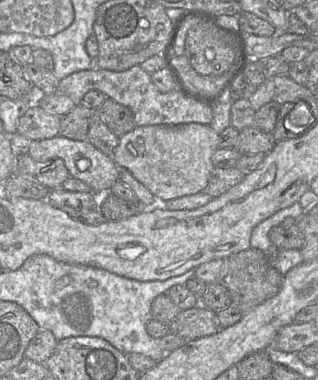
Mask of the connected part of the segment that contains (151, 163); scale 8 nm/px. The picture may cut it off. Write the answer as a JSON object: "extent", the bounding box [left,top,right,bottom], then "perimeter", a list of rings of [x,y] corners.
{"extent":[112,123,218,202],"perimeter":[[[186,123],[180,125],[148,125],[135,127],[119,138],[112,158],[119,168],[127,169],[142,183],[158,202],[204,192],[213,170],[212,156],[218,145],[218,136],[210,125]]]}

